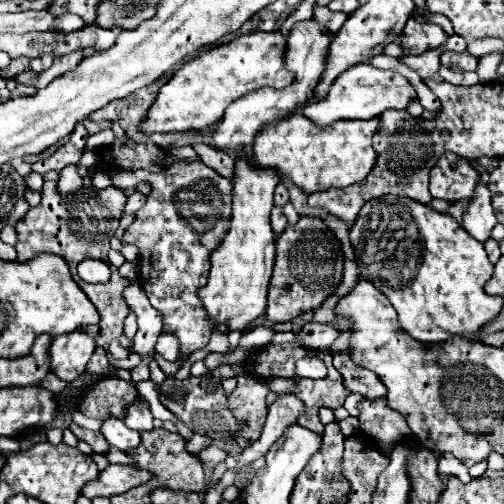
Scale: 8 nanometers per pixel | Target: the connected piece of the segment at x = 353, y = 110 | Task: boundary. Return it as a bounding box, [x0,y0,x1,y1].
[302,63,416,125]

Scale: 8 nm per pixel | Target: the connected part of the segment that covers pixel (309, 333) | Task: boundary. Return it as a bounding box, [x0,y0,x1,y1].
[296,323,338,349]

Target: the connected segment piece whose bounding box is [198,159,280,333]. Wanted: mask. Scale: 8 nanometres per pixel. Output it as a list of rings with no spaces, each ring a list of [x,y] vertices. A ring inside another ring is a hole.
[[[240,159],[236,161],[236,175],[234,175],[234,203],[232,203],[232,221],[230,231],[226,237],[216,245],[216,249],[210,253],[210,275],[208,283],[198,291],[198,297],[208,313],[208,319],[220,327],[226,325],[228,331],[240,331],[244,333],[246,327],[256,321],[266,311],[266,291],[272,277],[274,267],[274,231],[270,227],[270,211],[274,207],[272,195],[276,185],[280,183],[280,177],[274,169],[256,169],[248,161]]]

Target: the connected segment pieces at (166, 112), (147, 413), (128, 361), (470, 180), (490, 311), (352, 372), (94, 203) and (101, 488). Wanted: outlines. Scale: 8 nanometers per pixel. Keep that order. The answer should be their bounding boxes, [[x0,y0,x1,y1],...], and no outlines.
[[140,31,292,135],[124,399,154,431],[107,351,142,370],[430,153,480,201],[350,195,502,343],[334,353,386,401],[16,185,126,265],[82,465,150,499]]

